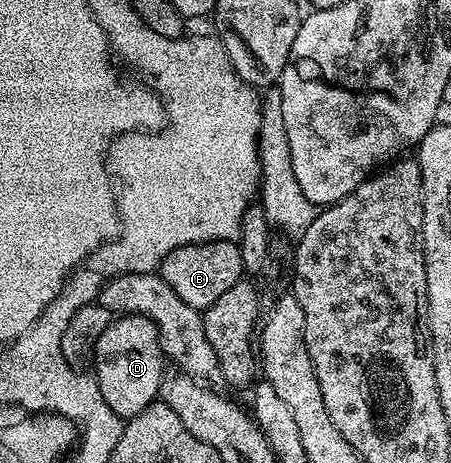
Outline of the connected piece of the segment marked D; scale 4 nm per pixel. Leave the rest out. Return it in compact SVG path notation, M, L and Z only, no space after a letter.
M118 316L100 334L92 355L93 375L104 394L104 402L116 415L129 418L140 414L159 399L164 379L164 357L158 341L158 327L146 316Z

